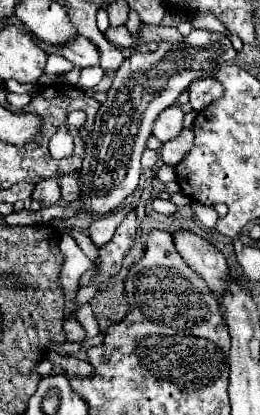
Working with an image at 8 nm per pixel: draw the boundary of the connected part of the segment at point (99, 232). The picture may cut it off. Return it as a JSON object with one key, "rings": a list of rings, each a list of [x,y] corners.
{"rings":[[[127,204],[125,210],[121,210],[121,212],[113,212],[113,214],[105,216],[105,218],[93,220],[91,226],[89,226],[89,238],[93,240],[93,244],[99,246],[99,248],[101,248],[103,244],[107,244],[107,242],[113,238],[117,224],[125,218],[127,212],[131,212],[131,208],[133,208],[133,204]]]}

